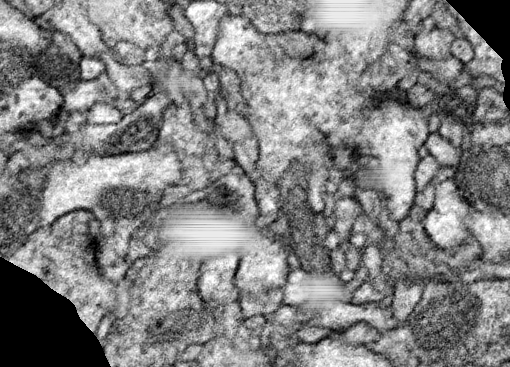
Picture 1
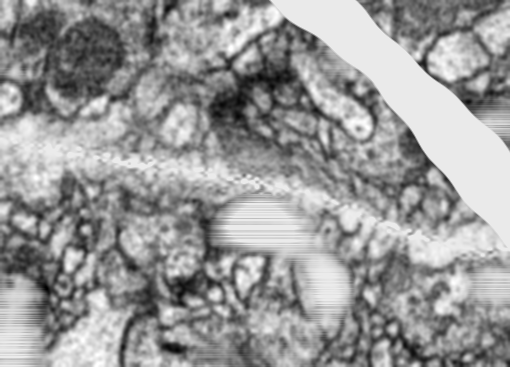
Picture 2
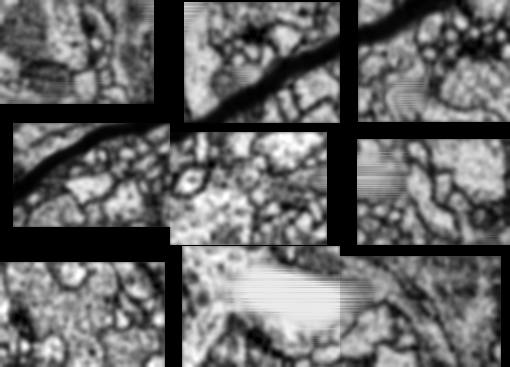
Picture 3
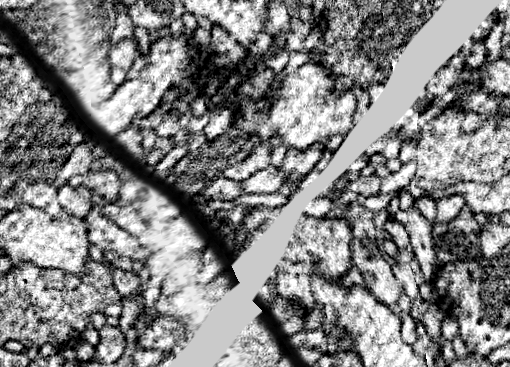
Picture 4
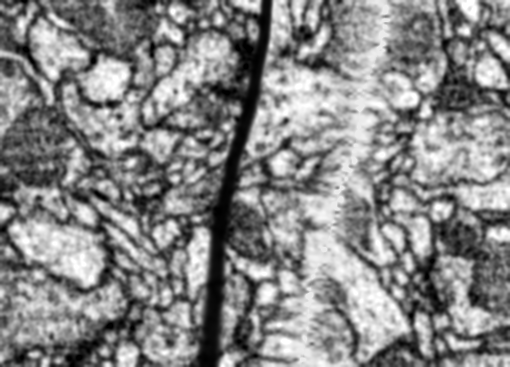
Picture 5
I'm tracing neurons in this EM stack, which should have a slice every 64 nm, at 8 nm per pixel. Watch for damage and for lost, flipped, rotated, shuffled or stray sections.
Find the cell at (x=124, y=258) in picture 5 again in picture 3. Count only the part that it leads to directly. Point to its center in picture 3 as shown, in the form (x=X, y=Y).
(x=416, y=148)

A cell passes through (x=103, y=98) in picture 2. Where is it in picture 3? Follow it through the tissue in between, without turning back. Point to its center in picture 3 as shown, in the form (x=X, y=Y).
(x=85, y=187)

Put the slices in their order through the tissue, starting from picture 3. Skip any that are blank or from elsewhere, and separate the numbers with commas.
3, 1, 5, 4, 2

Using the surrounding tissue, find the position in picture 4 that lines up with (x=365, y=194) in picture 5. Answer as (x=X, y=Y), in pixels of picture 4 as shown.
(x=369, y=230)

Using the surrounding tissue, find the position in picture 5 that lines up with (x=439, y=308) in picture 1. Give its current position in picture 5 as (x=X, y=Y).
(x=48, y=145)

